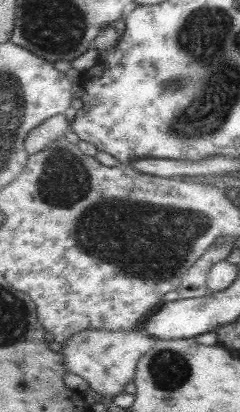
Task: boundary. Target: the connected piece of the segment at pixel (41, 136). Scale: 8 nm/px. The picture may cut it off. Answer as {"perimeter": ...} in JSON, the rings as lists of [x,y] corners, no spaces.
{"perimeter":[[[64,114],[54,115],[45,119],[45,121],[42,121],[27,133],[27,137],[23,141],[25,152],[31,156],[41,151],[47,143],[55,141],[57,137],[62,137],[67,129],[68,123]]]}

